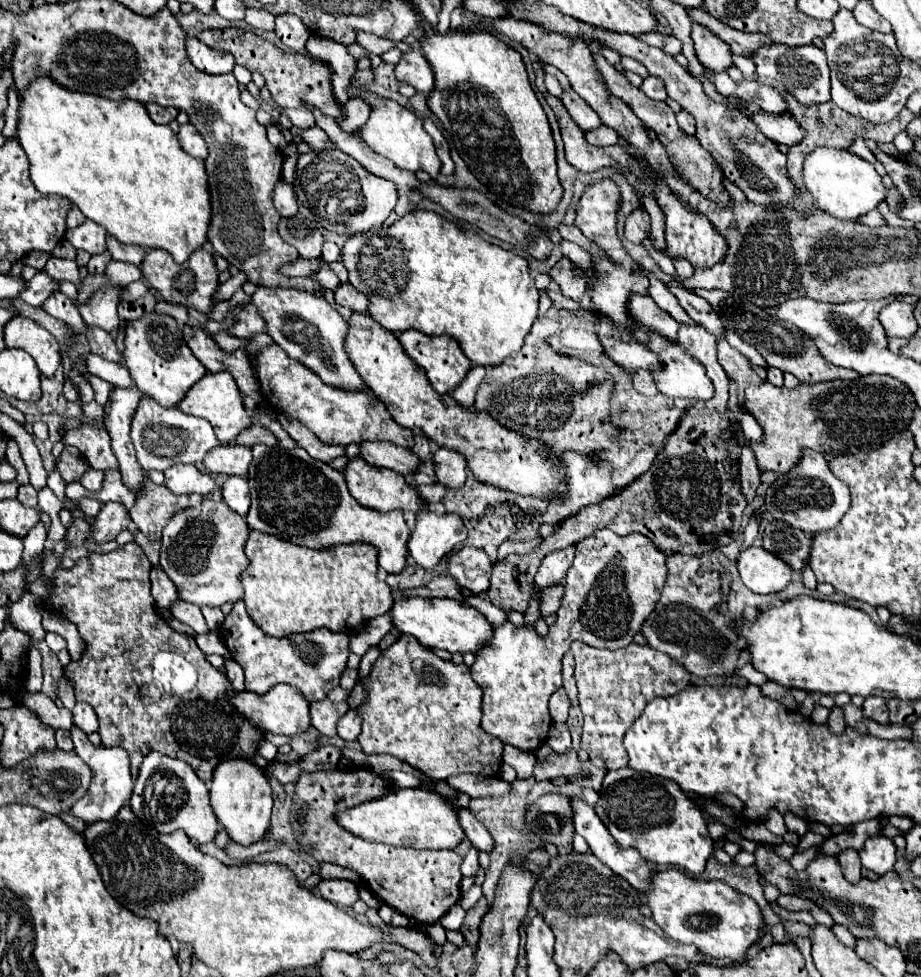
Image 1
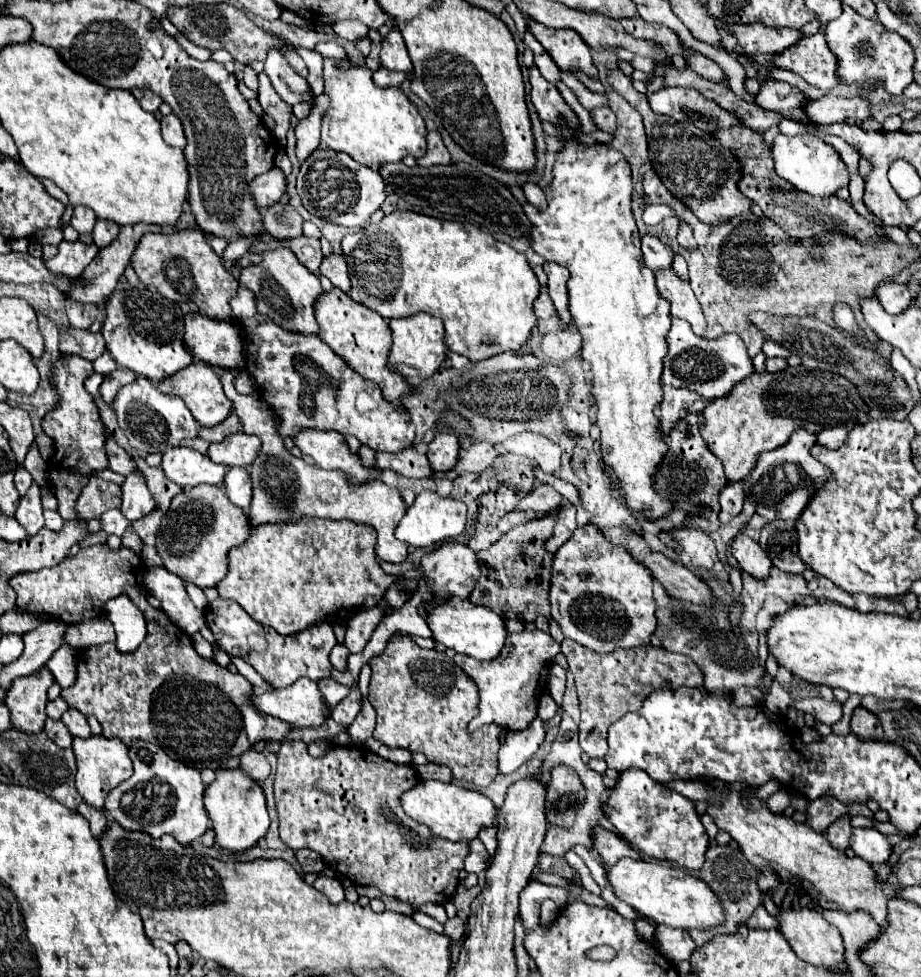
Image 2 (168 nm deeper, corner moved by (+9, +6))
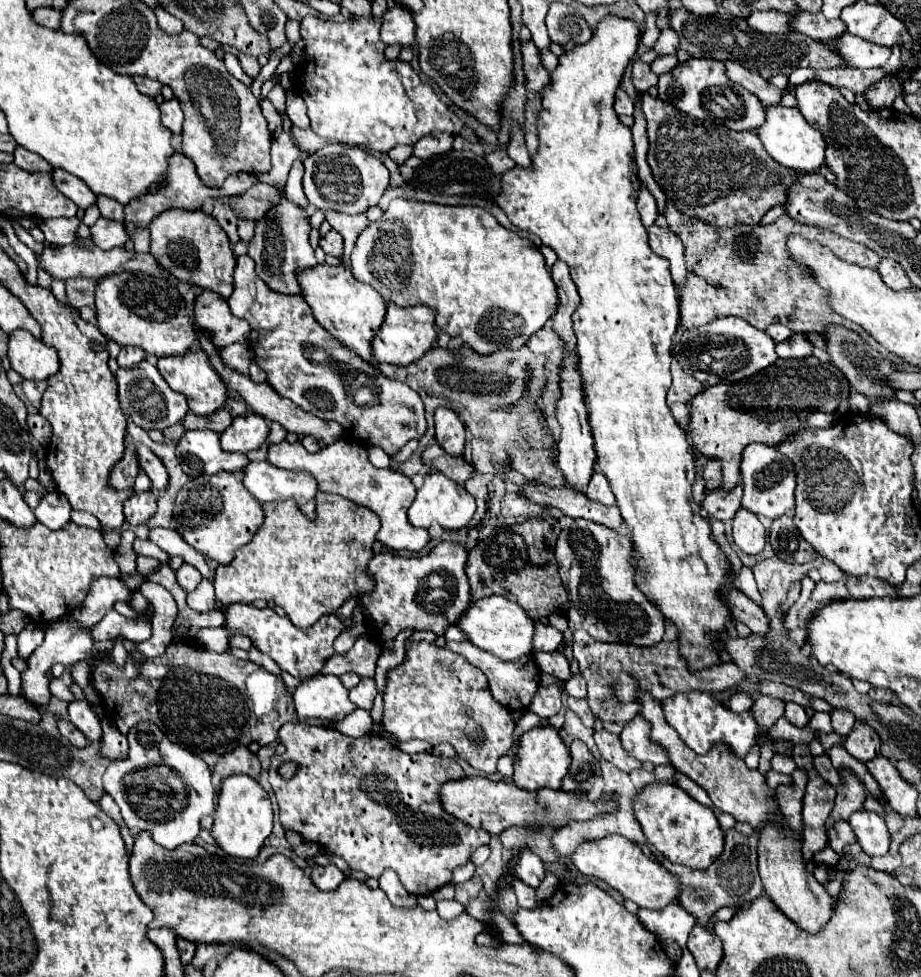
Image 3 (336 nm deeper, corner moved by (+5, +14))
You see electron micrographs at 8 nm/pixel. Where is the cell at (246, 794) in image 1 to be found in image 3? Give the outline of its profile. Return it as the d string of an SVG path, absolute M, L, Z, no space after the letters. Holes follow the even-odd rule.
M232 774L230 778L222 780L212 834L226 854L236 858L256 858L264 840L272 834L272 824L274 814L270 798L254 778L246 778L244 774Z

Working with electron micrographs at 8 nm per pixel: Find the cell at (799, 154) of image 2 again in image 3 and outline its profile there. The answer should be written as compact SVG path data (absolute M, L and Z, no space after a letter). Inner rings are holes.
M768 106L766 108L766 122L758 130L758 138L762 140L766 152L782 166L790 170L798 170L802 174L818 172L824 166L826 158L826 140L822 132L816 130L802 118L798 108L782 108L782 106Z

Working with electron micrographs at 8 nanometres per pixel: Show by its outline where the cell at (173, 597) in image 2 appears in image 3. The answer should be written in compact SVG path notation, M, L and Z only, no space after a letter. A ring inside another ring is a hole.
M182 564L182 566L176 570L176 582L178 582L178 586L184 588L188 594L196 590L196 586L198 586L200 580L202 580L200 572L198 572L194 566L190 566L190 564Z

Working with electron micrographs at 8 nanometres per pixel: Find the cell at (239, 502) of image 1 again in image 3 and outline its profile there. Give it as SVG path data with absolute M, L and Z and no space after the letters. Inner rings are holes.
M248 462L242 482L246 490L262 504L292 498L298 506L302 506L318 492L316 480L308 472L280 470L268 462Z

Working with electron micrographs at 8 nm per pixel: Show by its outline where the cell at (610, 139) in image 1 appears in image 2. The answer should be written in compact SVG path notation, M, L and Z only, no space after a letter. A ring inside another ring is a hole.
M610 106L592 110L592 118L594 118L594 122L598 124L600 130L604 130L604 132L614 132L616 130L616 114L612 112Z

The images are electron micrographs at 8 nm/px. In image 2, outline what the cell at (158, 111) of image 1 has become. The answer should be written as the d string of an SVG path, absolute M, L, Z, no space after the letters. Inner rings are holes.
M132 90L132 94L138 98L140 106L146 110L146 112L156 112L162 104L162 98L158 94L152 94L150 90Z

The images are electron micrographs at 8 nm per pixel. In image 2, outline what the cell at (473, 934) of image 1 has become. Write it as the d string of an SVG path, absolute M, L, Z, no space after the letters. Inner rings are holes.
M460 886L460 888L456 890L452 902L454 902L456 910L458 910L458 916L460 916L464 922L468 920L470 904L472 904L472 900L474 900L478 894L480 894L480 886L474 886L474 888L464 888L464 886Z

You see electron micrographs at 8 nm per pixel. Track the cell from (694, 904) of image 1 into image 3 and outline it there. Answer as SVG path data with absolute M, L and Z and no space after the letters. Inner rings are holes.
M618 834L580 844L572 854L572 860L582 874L596 876L598 880L606 882L610 888L618 890L626 900L636 902L640 908L662 910L664 906L676 902L682 894L682 882L674 872L664 868L660 862L644 856L638 844Z

